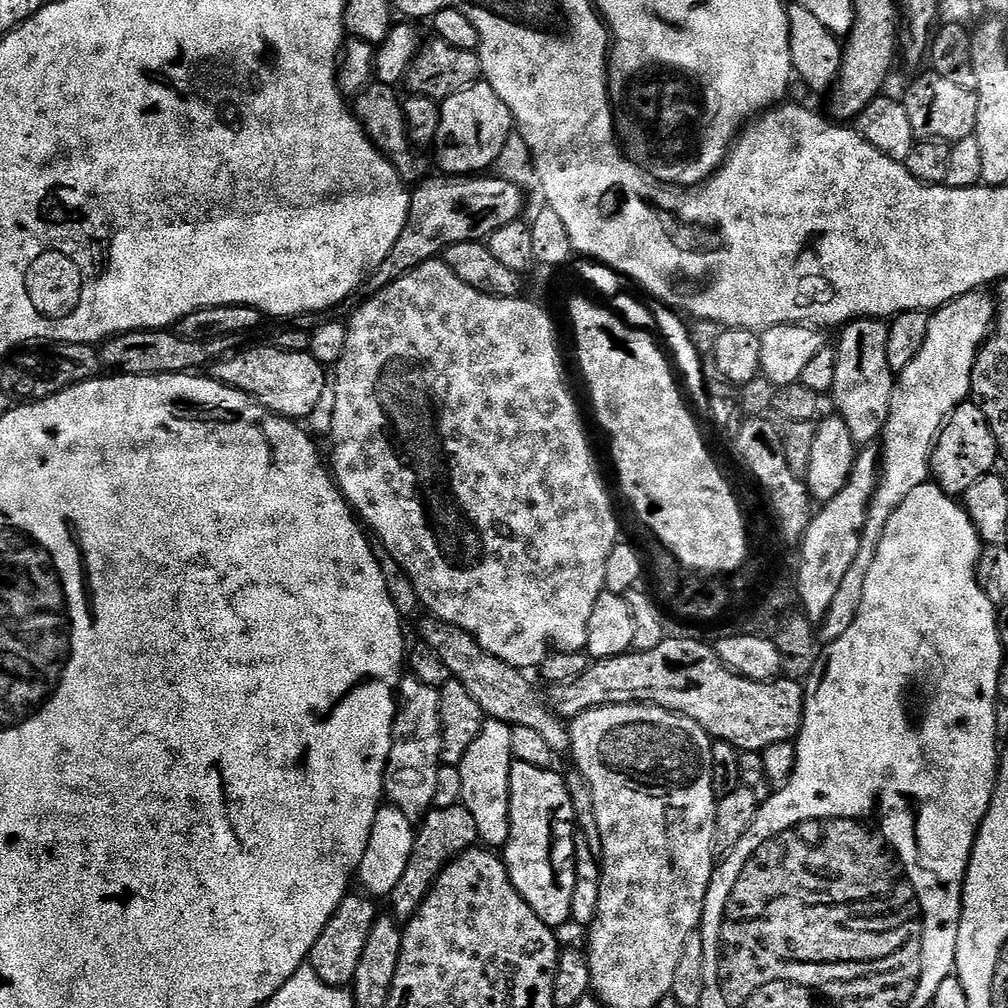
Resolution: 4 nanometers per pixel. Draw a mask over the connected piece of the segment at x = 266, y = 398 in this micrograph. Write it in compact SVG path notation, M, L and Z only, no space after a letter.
M275 346L248 348L245 352L237 350L223 360L215 361L210 368L211 379L245 392L269 412L286 416L293 422L303 421L314 406L318 406L318 398L322 398L322 390L326 387L324 372L325 365L319 364L309 352L290 354Z

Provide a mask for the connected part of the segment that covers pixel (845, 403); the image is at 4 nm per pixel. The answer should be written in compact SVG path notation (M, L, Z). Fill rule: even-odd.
M853 320L843 325L840 344L836 348L834 386L830 399L836 403L835 415L846 422L850 438L857 446L872 446L883 437L886 418L890 414L890 398L894 374L886 362L888 324L879 320Z

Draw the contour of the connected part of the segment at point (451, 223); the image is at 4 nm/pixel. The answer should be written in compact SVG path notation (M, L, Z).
M440 174L437 177L430 176L413 189L409 195L406 226L403 227L402 234L398 234L394 250L386 254L386 262L378 266L378 270L364 281L357 292L336 305L334 312L337 317L353 316L368 299L378 294L378 290L398 282L398 278L422 266L424 261L439 257L448 245L461 244L467 240L487 241L488 235L498 230L498 226L506 226L525 215L525 193L517 184L503 180L498 174L493 175L493 178L474 174Z

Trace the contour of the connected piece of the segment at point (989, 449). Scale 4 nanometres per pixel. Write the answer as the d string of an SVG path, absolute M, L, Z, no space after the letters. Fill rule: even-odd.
M965 402L960 404L954 410L954 414L948 417L944 422L944 428L940 431L940 437L936 439L936 444L932 448L932 475L931 479L937 484L937 486L943 490L948 496L953 498L963 497L964 492L966 490L970 490L970 486L974 486L974 482L978 482L978 478L982 478L983 476L991 476L993 475L994 469L992 468L995 464L998 464L998 457L1000 455L1000 451L998 450L998 446L996 445L996 439L994 438L994 434L990 430L990 422L986 422L986 414L982 414L982 410L978 410L978 406L971 402Z

